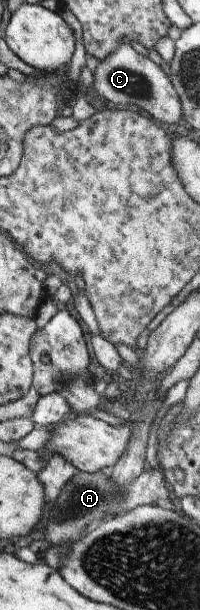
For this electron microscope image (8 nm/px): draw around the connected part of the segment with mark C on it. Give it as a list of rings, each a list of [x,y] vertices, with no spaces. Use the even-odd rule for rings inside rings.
[[[121,43],[109,57],[98,62],[90,87],[93,93],[107,101],[121,105],[133,104],[143,109],[156,119],[180,128],[184,122],[181,118],[181,103],[169,81],[167,72],[149,60],[147,55],[134,45]]]

